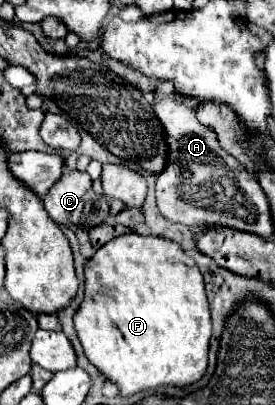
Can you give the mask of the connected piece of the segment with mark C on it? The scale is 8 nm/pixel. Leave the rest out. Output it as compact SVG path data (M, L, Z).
M65 172L57 184L53 184L53 188L47 192L47 196L43 198L43 206L47 210L47 214L63 226L69 226L73 230L91 230L93 226L99 226L105 222L105 218L109 216L109 198L107 196L97 196L91 188L91 178L87 172Z

